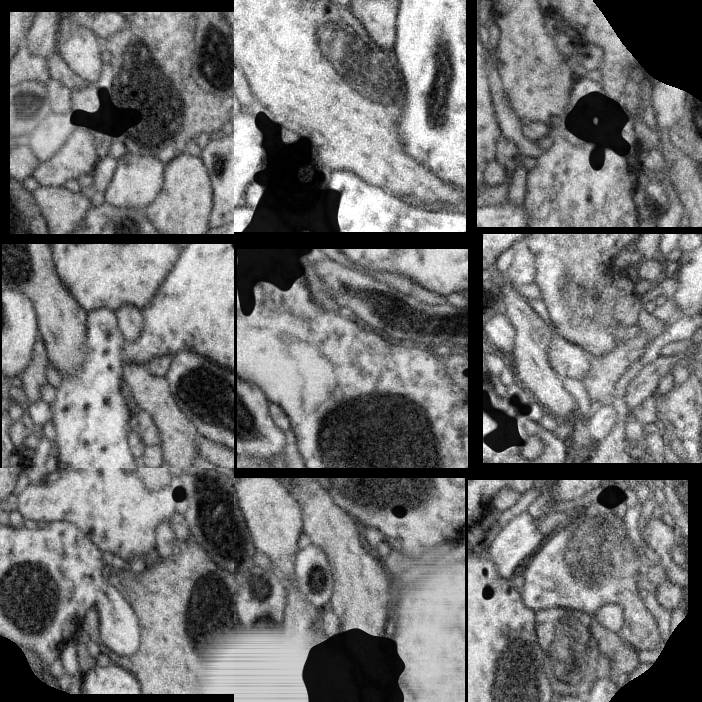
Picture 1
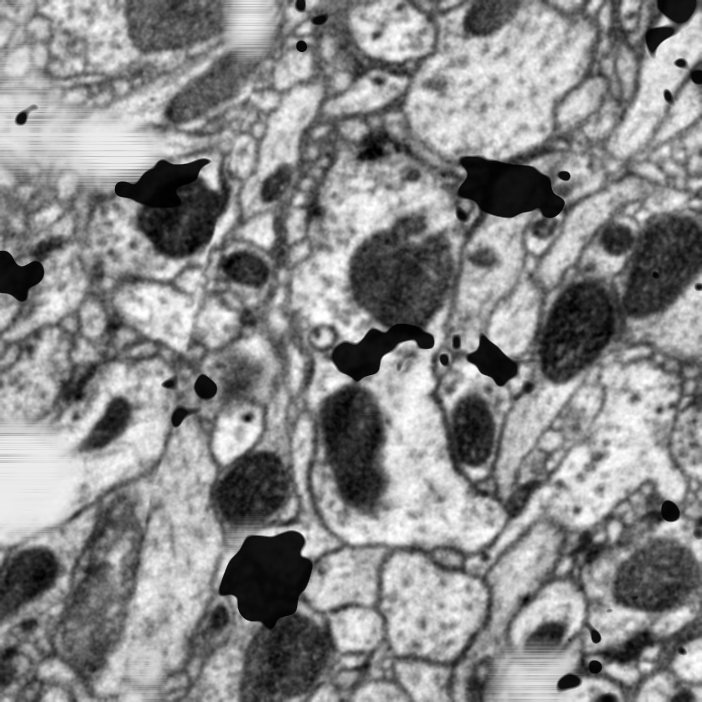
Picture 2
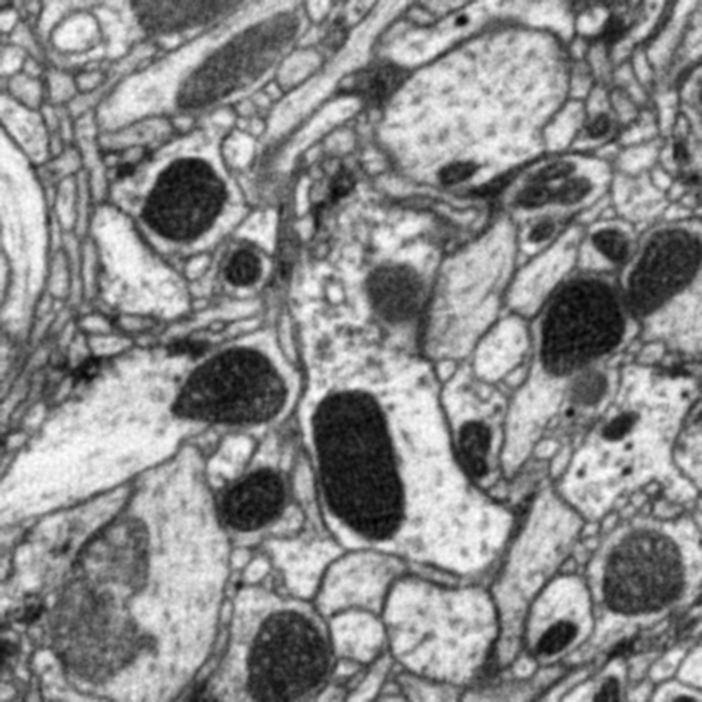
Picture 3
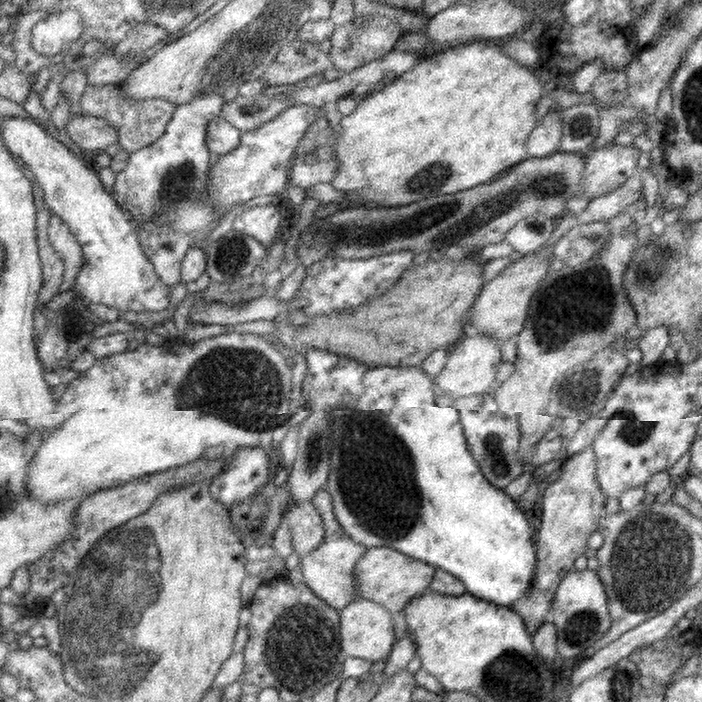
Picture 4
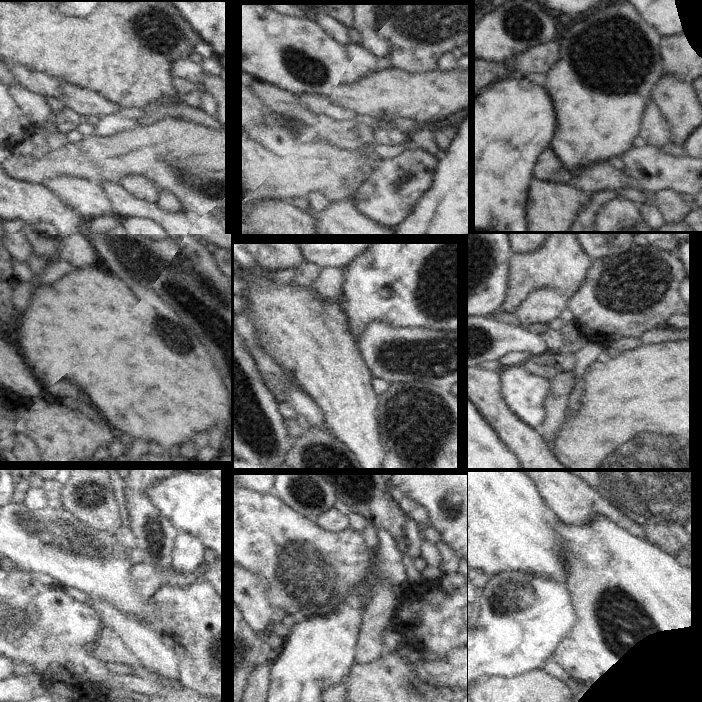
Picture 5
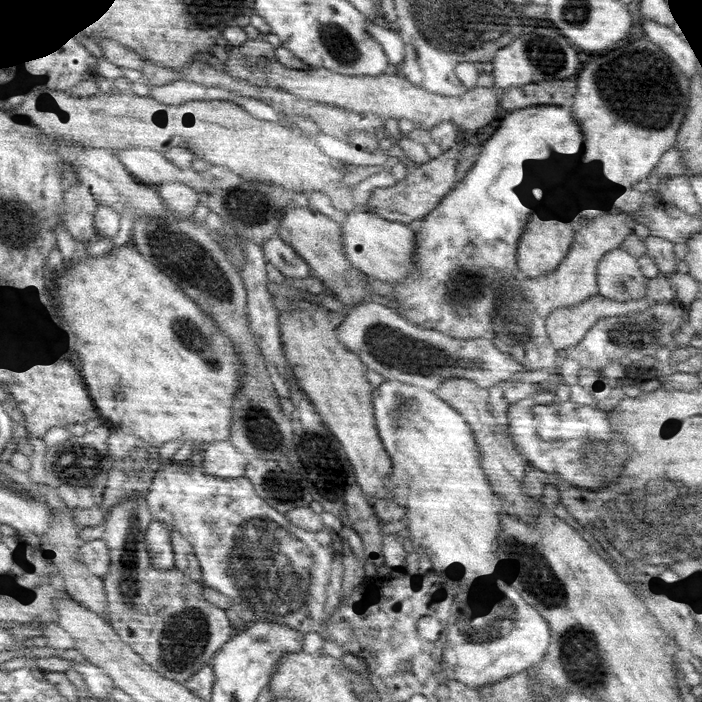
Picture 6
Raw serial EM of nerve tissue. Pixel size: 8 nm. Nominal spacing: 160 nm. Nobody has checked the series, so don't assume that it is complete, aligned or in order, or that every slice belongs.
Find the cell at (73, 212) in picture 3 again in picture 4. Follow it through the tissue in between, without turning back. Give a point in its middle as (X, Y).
(65, 242)

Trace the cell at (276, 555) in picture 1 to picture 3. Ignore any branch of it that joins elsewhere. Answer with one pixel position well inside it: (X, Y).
(501, 350)

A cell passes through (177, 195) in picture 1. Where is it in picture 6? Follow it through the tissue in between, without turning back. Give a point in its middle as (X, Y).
(541, 249)

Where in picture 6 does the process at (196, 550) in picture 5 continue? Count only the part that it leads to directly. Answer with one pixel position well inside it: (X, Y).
(160, 551)

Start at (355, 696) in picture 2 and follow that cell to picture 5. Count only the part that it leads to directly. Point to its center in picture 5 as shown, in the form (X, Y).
(684, 112)

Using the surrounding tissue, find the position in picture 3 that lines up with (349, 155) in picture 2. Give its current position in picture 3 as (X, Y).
(347, 164)

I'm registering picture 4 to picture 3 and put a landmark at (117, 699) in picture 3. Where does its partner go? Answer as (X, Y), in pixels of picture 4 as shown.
(128, 699)

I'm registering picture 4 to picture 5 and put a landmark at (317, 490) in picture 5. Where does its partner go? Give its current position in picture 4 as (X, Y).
(228, 260)

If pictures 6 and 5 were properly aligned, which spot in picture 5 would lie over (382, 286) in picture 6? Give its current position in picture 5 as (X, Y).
(367, 285)

